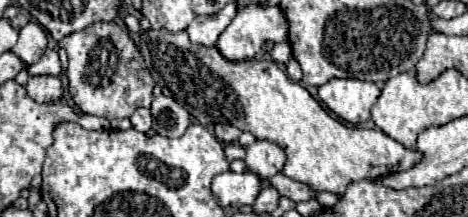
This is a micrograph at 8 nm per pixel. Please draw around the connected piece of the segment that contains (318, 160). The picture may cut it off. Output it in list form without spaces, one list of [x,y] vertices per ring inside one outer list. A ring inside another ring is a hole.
[[[144,31],[140,33],[140,51],[146,59],[146,67],[152,79],[162,87],[162,93],[176,99],[182,107],[186,107],[194,121],[200,125],[216,125],[216,123],[230,123],[242,131],[250,131],[258,139],[276,141],[288,155],[288,161],[282,173],[298,183],[306,183],[314,187],[316,193],[330,191],[338,197],[346,193],[346,187],[352,181],[374,181],[382,175],[392,175],[394,171],[406,171],[420,163],[422,155],[418,151],[410,151],[402,147],[398,141],[390,139],[380,129],[360,129],[340,123],[336,117],[328,115],[320,103],[298,83],[290,83],[286,73],[272,61],[240,61],[232,63],[226,61],[216,47],[196,45],[188,39],[186,31],[168,33],[168,31]]]

